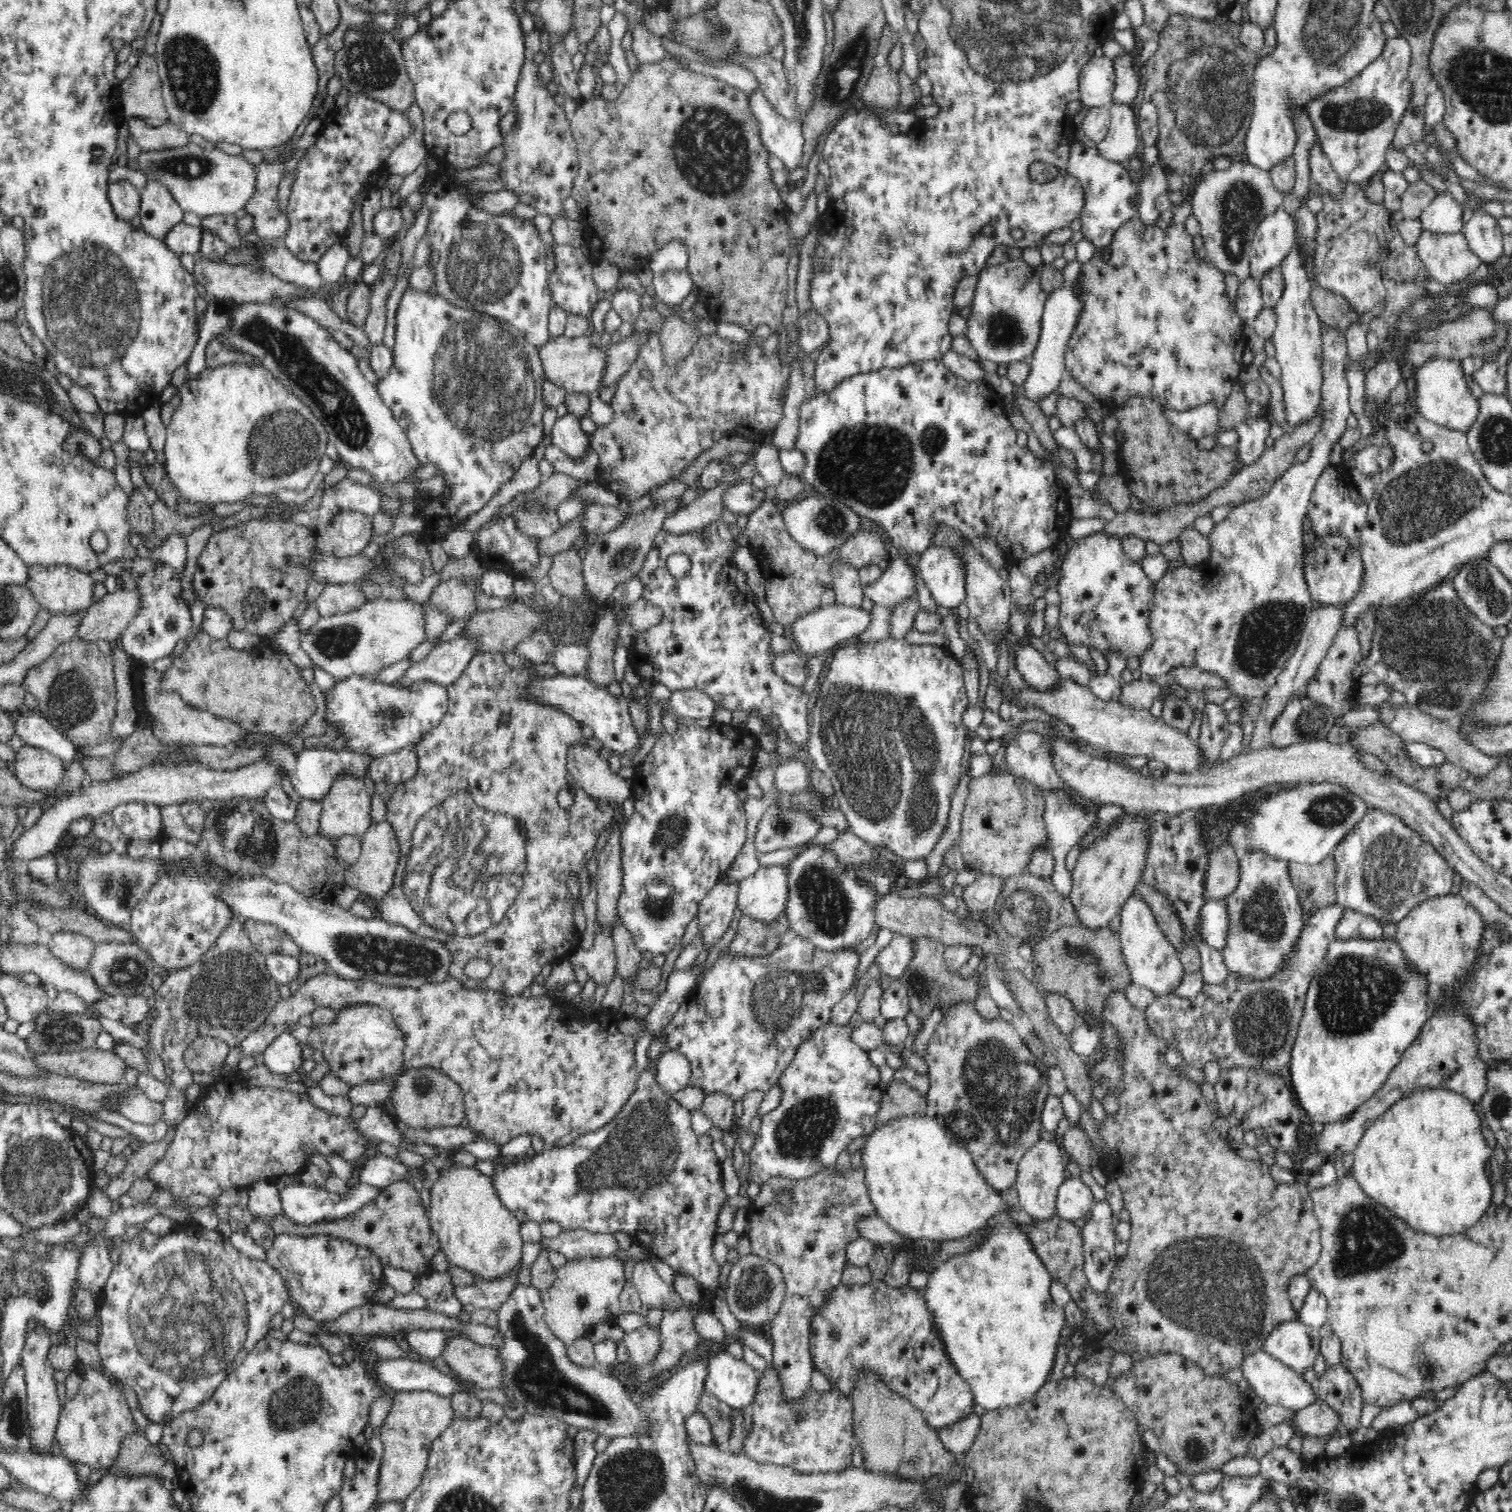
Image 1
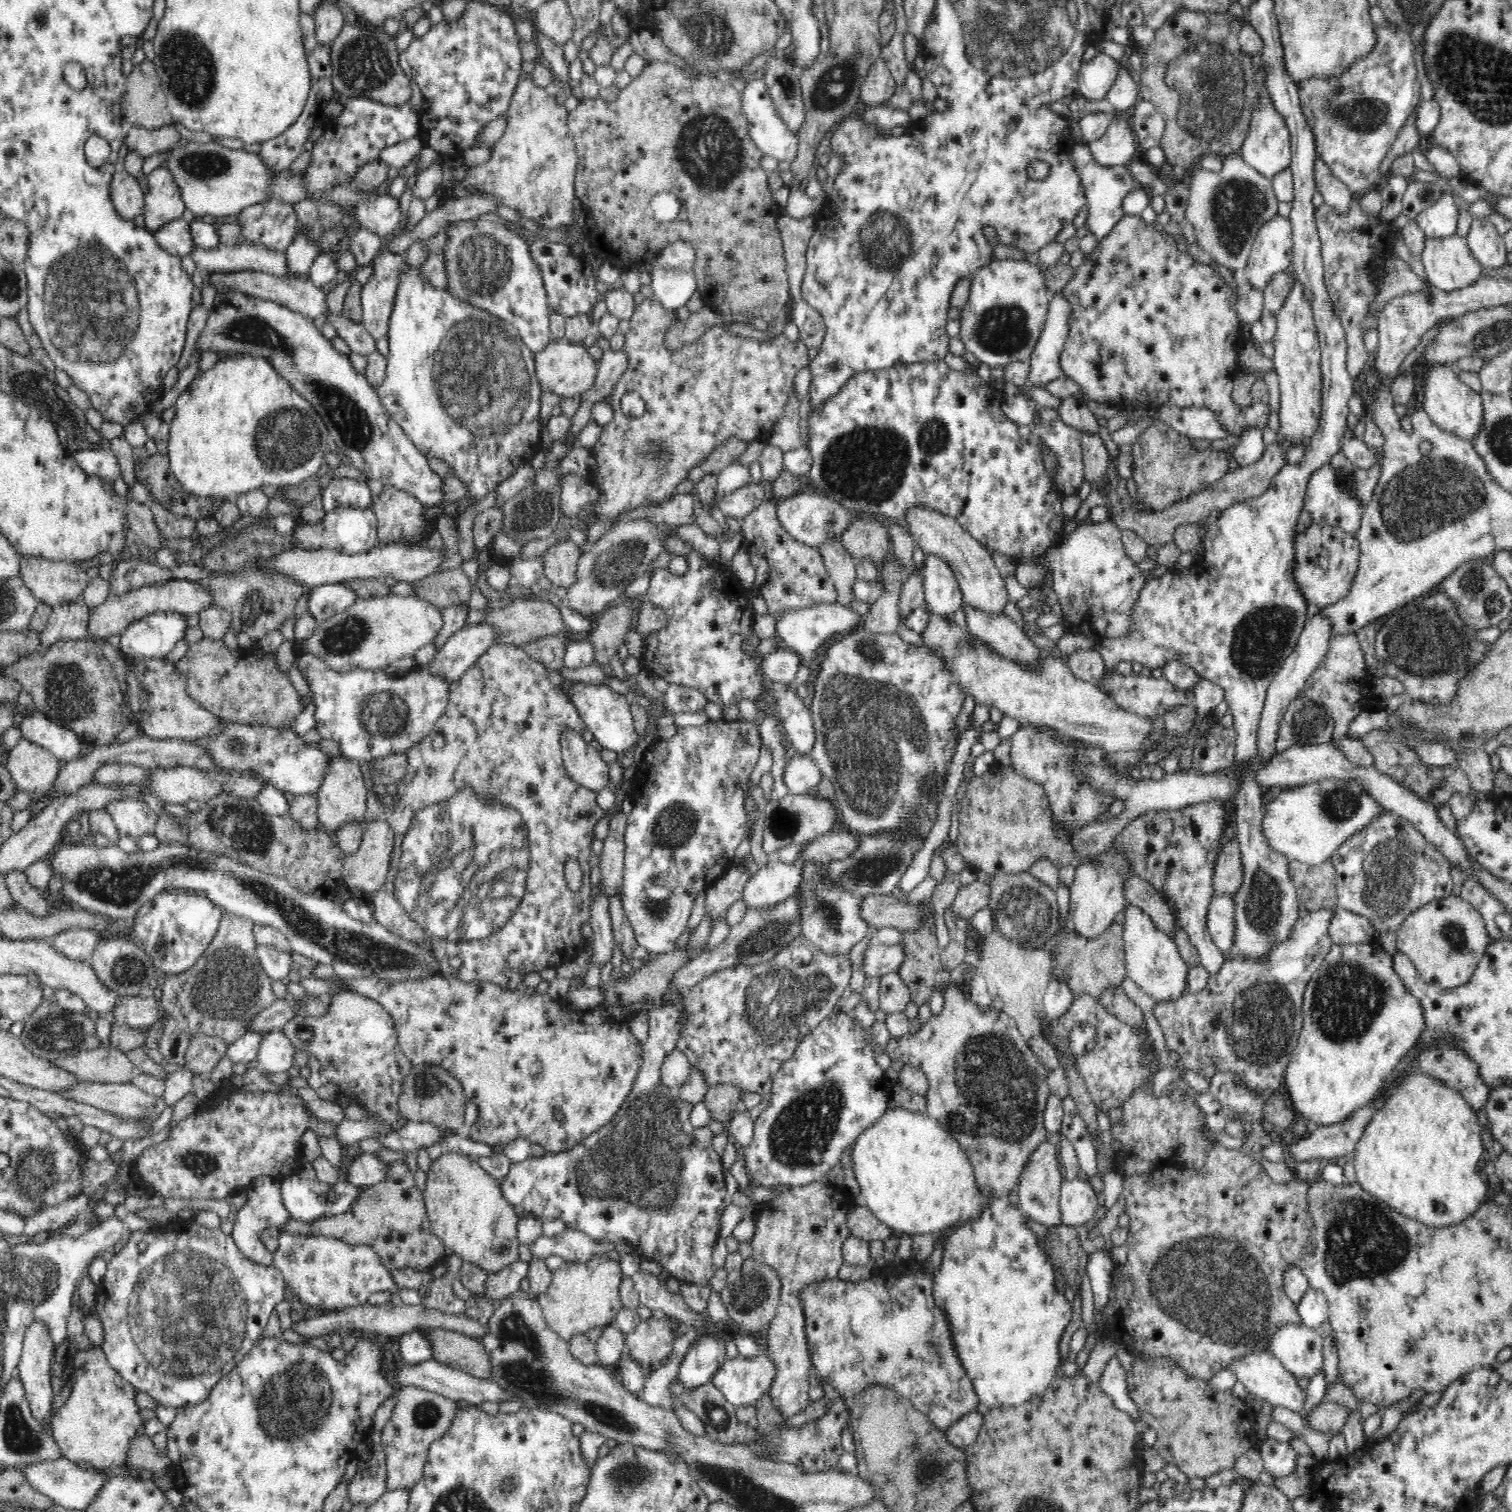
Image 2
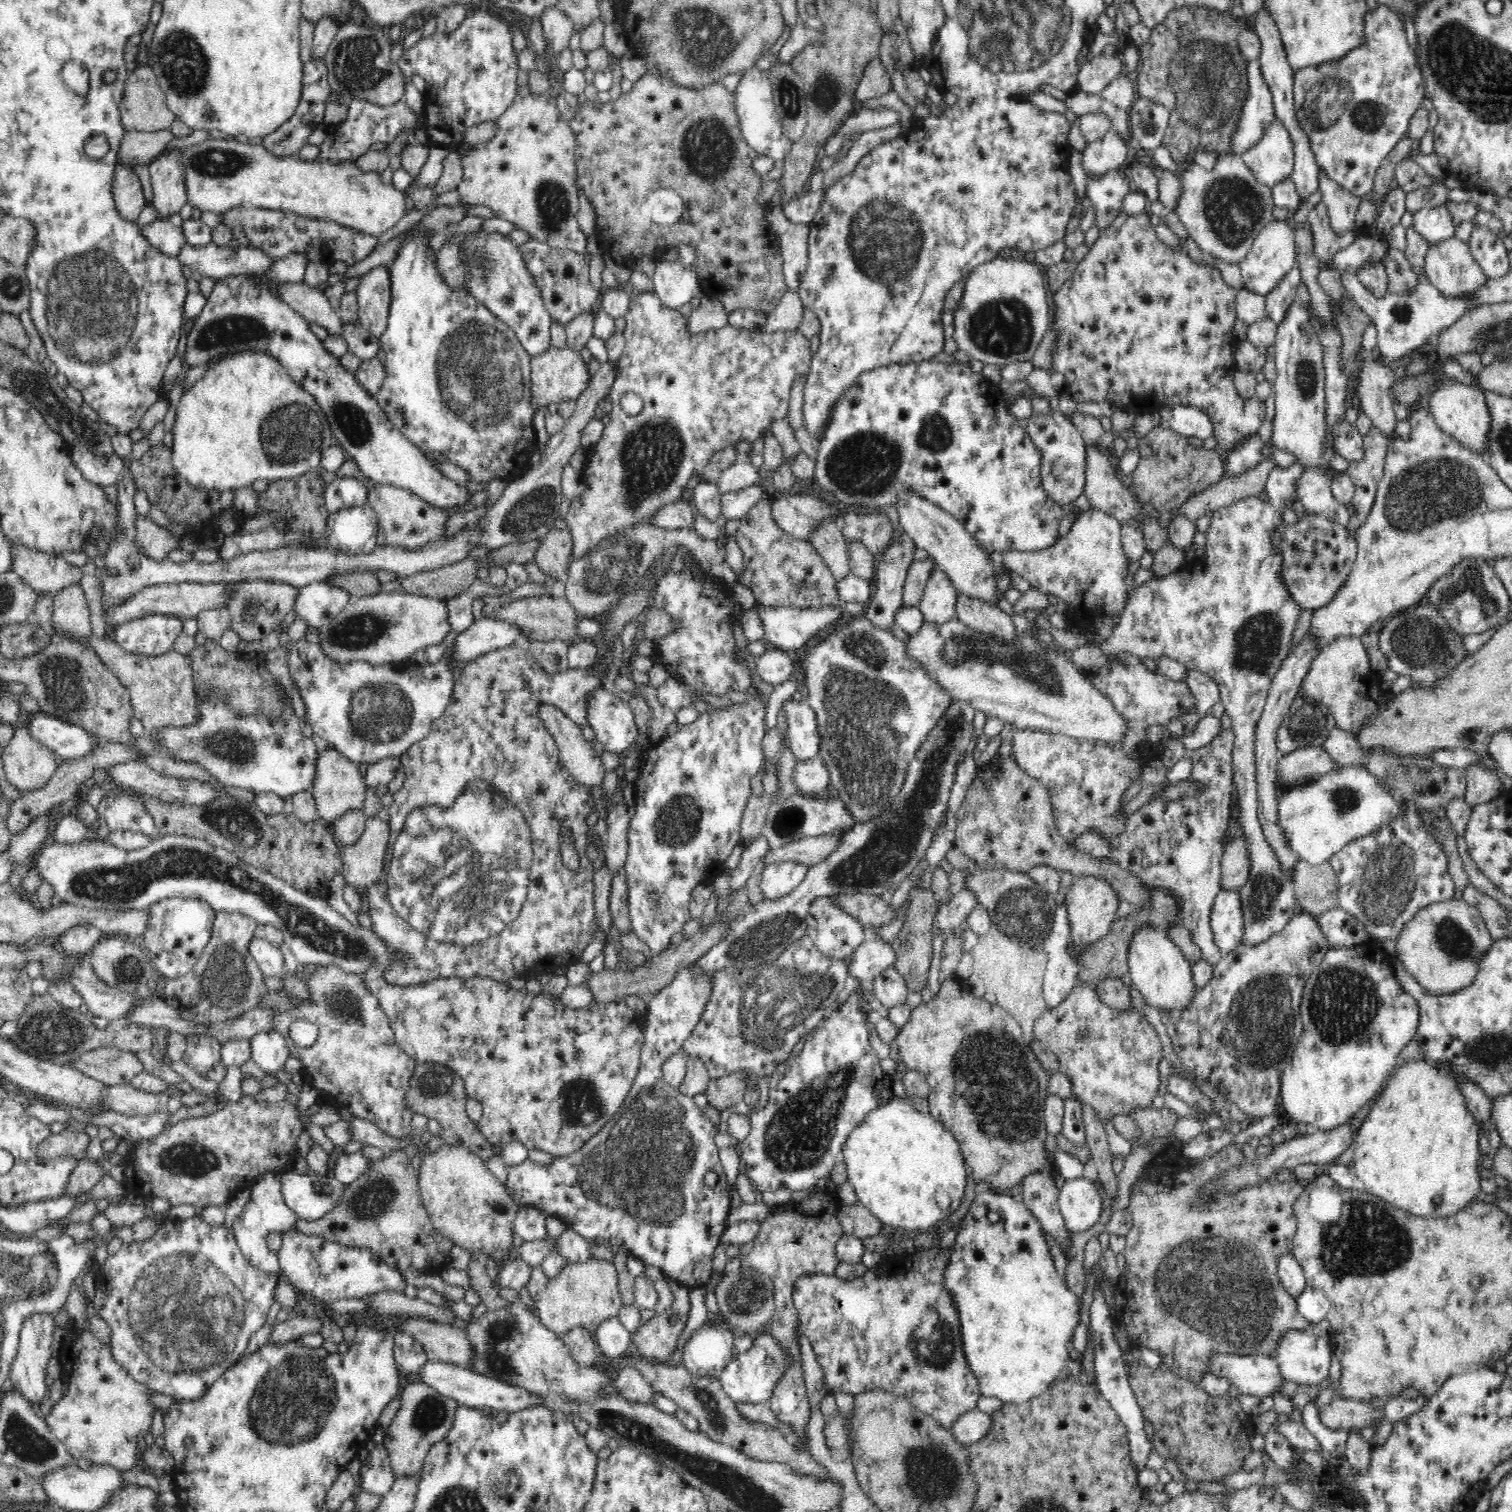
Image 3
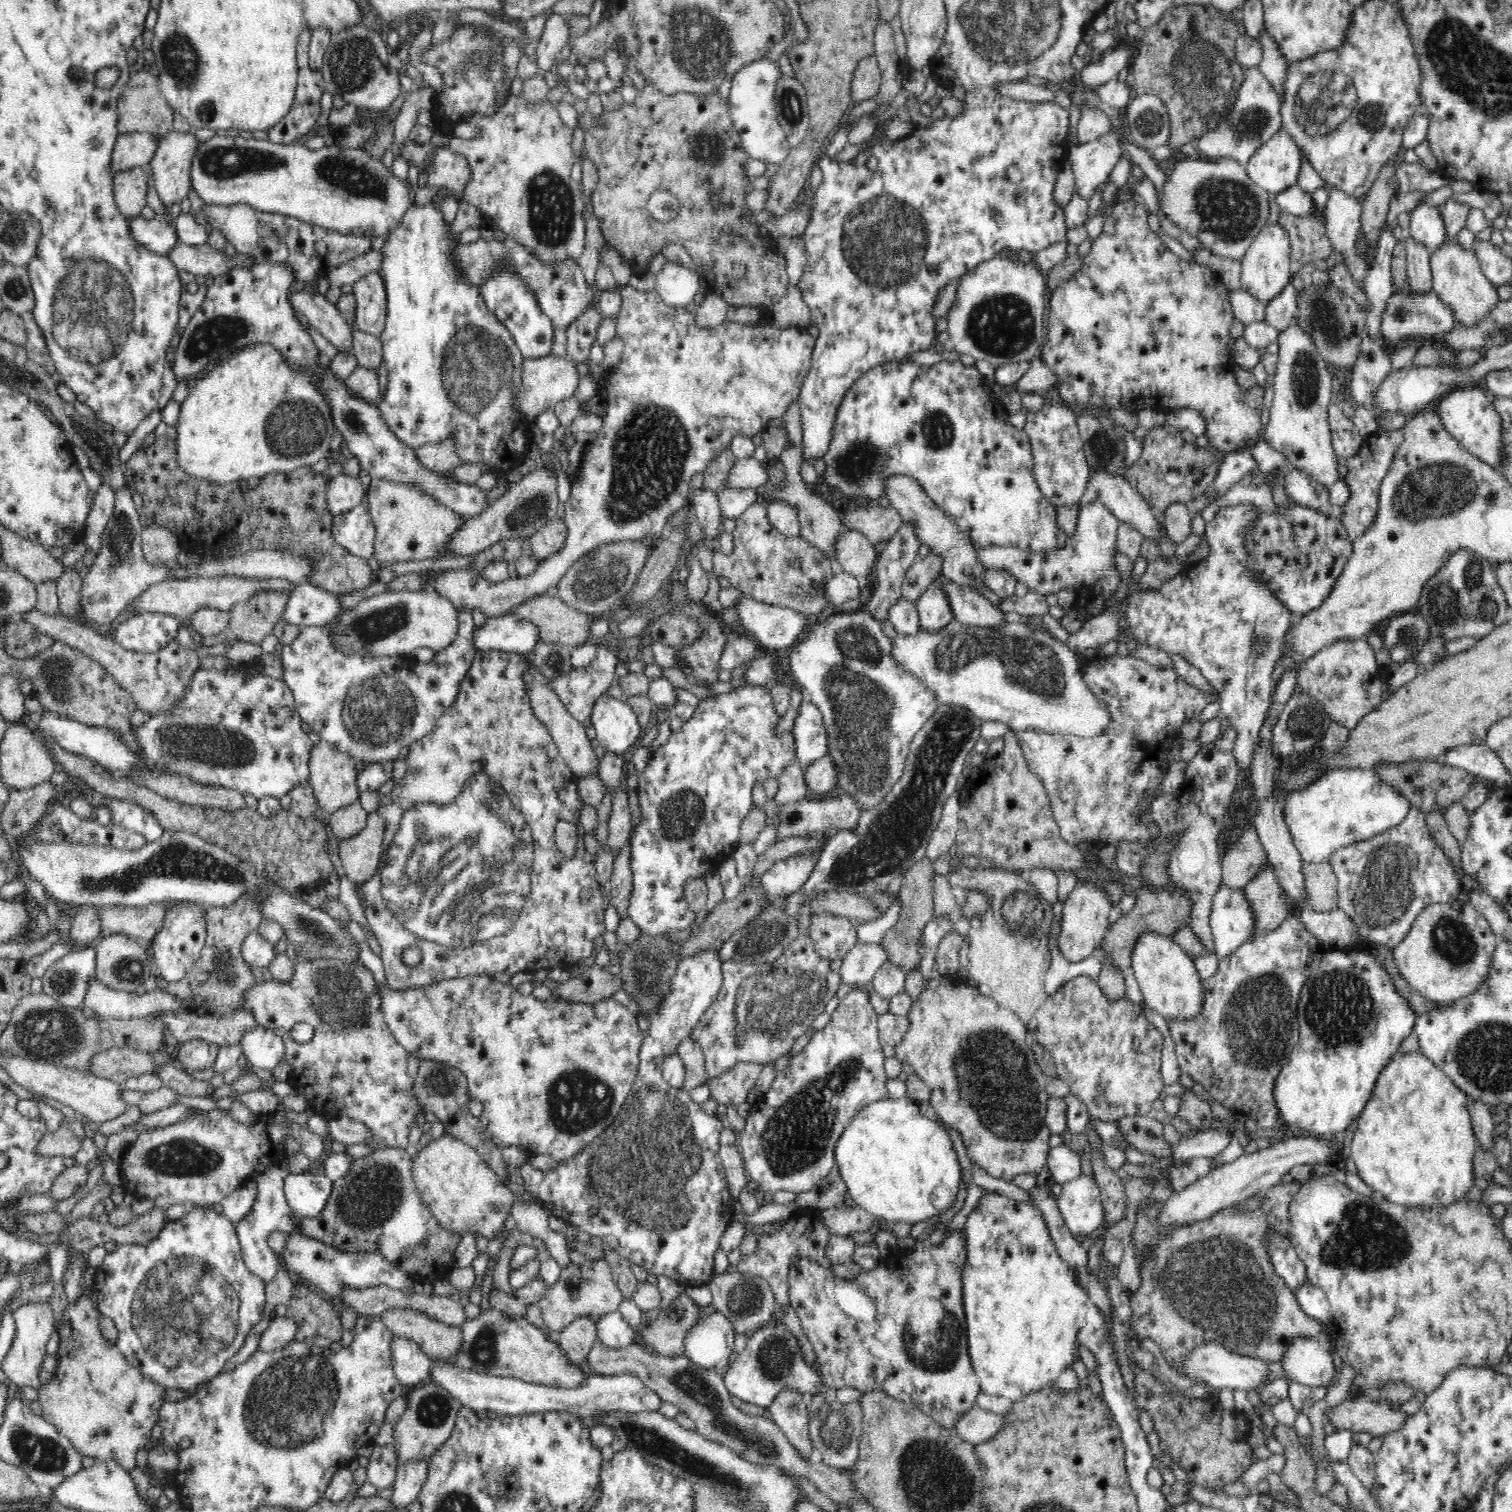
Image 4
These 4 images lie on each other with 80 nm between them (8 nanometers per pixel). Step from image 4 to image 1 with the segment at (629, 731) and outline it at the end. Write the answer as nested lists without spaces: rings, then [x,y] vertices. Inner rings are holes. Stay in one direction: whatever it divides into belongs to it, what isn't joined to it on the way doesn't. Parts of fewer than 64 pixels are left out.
[[[582,675],[542,678],[540,682],[532,682],[532,686],[528,686],[528,694],[536,701],[544,703],[544,706],[560,708],[560,711],[570,714],[578,723],[590,726],[594,731],[594,737],[602,741],[604,747],[617,751],[620,755],[626,754],[628,750],[642,742],[643,736],[637,733],[629,713],[630,701],[621,695],[608,693],[608,688],[598,687]]]

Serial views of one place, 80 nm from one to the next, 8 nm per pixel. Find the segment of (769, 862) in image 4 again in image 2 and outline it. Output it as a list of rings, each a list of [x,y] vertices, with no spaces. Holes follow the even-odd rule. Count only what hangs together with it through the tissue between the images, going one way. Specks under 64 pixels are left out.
[[[840,827],[809,841],[809,845],[797,859],[797,863],[810,859],[820,863],[832,862],[834,859],[847,857],[856,847],[855,834],[845,827]]]

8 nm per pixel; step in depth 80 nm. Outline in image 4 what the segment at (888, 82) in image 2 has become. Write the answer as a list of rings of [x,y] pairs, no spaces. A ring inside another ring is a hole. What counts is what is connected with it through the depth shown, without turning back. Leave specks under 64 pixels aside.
[[[875,55],[862,58],[850,82],[850,94],[854,103],[876,96],[880,90],[880,82],[882,82],[882,71]]]

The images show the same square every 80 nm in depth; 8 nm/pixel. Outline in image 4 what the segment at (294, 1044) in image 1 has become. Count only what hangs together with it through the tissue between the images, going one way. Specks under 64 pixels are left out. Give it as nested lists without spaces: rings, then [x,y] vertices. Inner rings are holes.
[[[258,1025],[241,1036],[241,1052],[255,1068],[274,1070],[284,1058],[284,1041],[272,1029]]]

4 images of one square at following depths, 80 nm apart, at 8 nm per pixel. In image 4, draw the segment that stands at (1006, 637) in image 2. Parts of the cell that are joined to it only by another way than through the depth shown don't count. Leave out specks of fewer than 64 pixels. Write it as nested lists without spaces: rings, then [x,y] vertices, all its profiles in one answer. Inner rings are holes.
[[[943,573],[933,580],[937,588],[944,589],[954,620],[970,626],[1000,626],[1004,613],[990,600],[969,586],[948,580]]]

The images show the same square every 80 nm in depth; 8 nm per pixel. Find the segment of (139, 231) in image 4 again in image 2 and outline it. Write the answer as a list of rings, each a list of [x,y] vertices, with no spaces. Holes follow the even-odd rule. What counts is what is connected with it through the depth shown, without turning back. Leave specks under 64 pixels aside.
[[[181,217],[174,219],[173,222],[152,232],[152,234],[160,248],[169,254],[182,258],[190,255],[190,252],[195,248],[192,233],[189,230],[188,222]]]

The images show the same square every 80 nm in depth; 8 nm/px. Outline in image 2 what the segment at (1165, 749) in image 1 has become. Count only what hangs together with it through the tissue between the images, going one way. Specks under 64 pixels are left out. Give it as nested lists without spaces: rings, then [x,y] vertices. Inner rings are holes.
[[[936,613],[929,614],[928,626],[924,628],[922,633],[924,633],[924,642],[928,646],[926,650],[940,658],[942,667],[946,671],[950,671],[958,689],[965,697],[972,697],[974,702],[978,702],[978,704],[996,706],[996,709],[1003,716],[1010,716],[1018,720],[1019,724],[1030,722],[1036,726],[1050,726],[1057,733],[1068,735],[1072,739],[1083,741],[1090,746],[1103,747],[1108,752],[1134,750],[1134,752],[1147,753],[1160,746],[1161,742],[1150,741],[1149,735],[1154,730],[1152,722],[1138,717],[1136,713],[1125,712],[1120,709],[1108,694],[1096,686],[1095,682],[1076,678],[1067,662],[1056,660],[1056,658],[1042,658],[1040,670],[1036,674],[1026,672],[1022,668],[1024,664],[1020,664],[1016,660],[1010,662],[1010,660],[1006,660],[1007,656],[992,656],[984,644],[980,644],[978,650],[972,650],[968,634],[964,636],[964,632],[956,624],[948,626],[947,619]]]

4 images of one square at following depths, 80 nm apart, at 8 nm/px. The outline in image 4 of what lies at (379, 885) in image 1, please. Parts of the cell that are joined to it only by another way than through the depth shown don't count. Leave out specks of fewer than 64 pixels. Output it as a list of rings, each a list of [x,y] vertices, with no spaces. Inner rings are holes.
[[[378,812],[371,813],[362,830],[339,840],[337,852],[342,870],[353,883],[368,882],[378,872],[384,830],[384,819]]]

